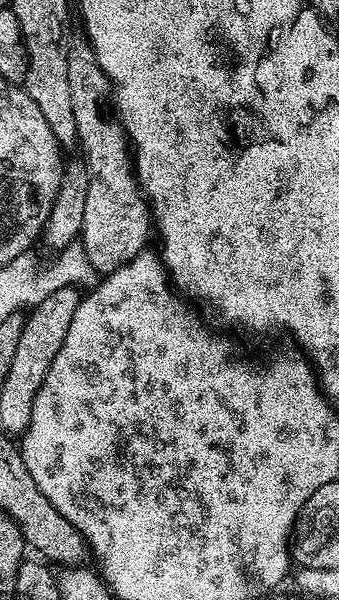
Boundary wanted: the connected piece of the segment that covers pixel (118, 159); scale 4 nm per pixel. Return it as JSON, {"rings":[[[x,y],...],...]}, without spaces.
{"rings":[[[79,39],[69,43],[66,74],[70,74],[70,107],[74,109],[78,148],[84,151],[82,159],[88,167],[82,243],[92,267],[107,274],[149,247],[148,231],[153,231],[154,217],[136,178],[128,134],[114,111],[112,81],[98,66],[92,45],[87,39]]]}

